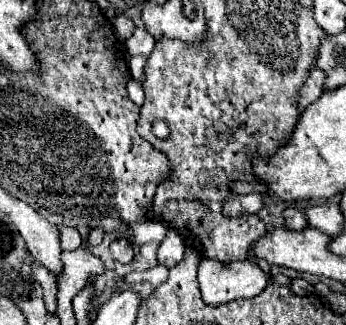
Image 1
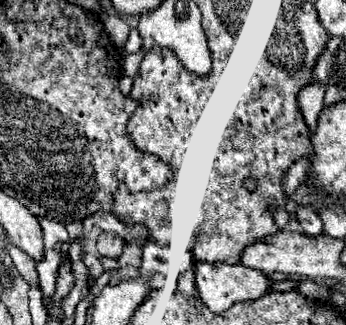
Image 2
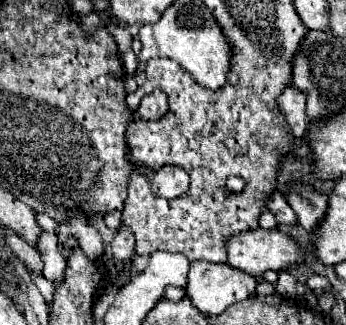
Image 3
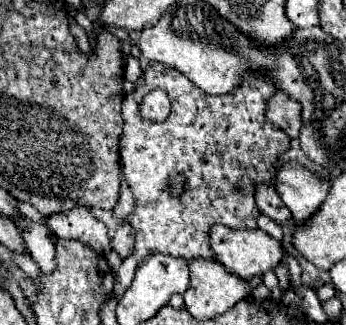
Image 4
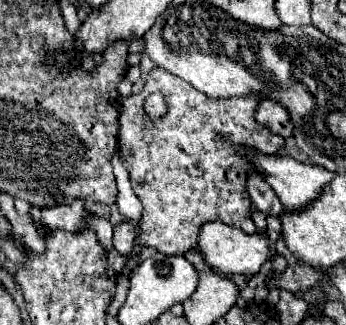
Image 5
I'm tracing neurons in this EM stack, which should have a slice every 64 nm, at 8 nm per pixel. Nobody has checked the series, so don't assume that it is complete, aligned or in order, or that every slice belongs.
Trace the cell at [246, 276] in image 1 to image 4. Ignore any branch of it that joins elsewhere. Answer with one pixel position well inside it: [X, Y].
[214, 292]

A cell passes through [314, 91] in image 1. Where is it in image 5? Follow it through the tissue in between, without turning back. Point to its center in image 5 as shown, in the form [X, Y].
[275, 118]

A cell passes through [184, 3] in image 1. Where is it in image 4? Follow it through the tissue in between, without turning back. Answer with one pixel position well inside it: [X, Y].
[324, 75]

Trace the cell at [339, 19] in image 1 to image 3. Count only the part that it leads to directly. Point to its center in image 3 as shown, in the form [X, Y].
[312, 9]

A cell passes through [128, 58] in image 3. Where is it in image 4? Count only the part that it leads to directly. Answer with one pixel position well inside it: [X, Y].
[132, 70]

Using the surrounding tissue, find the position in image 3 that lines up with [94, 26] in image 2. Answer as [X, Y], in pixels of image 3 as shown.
[101, 28]

